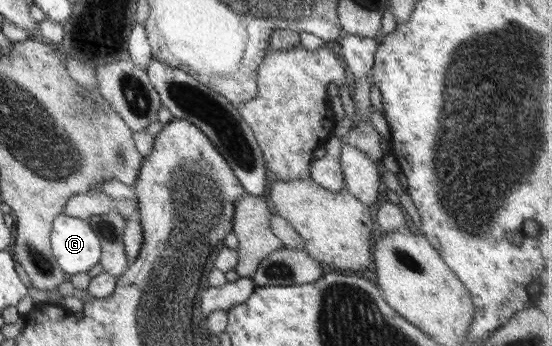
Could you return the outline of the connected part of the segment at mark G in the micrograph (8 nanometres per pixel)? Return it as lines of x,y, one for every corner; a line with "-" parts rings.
55,216
50,233
50,248
57,266
70,276
88,272
100,258
100,245
87,220

